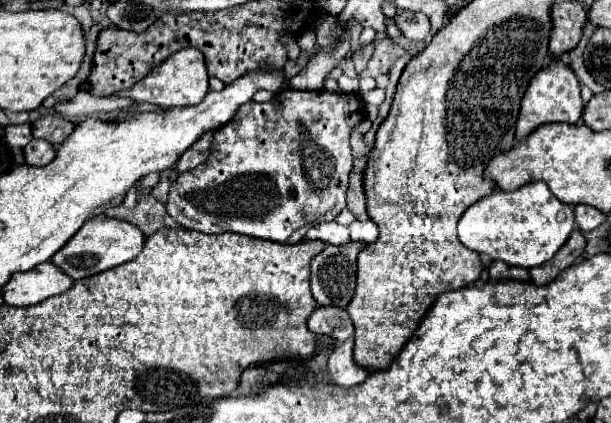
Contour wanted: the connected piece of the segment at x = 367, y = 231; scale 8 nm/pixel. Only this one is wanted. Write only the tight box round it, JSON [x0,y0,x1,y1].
[350,220,378,244]

